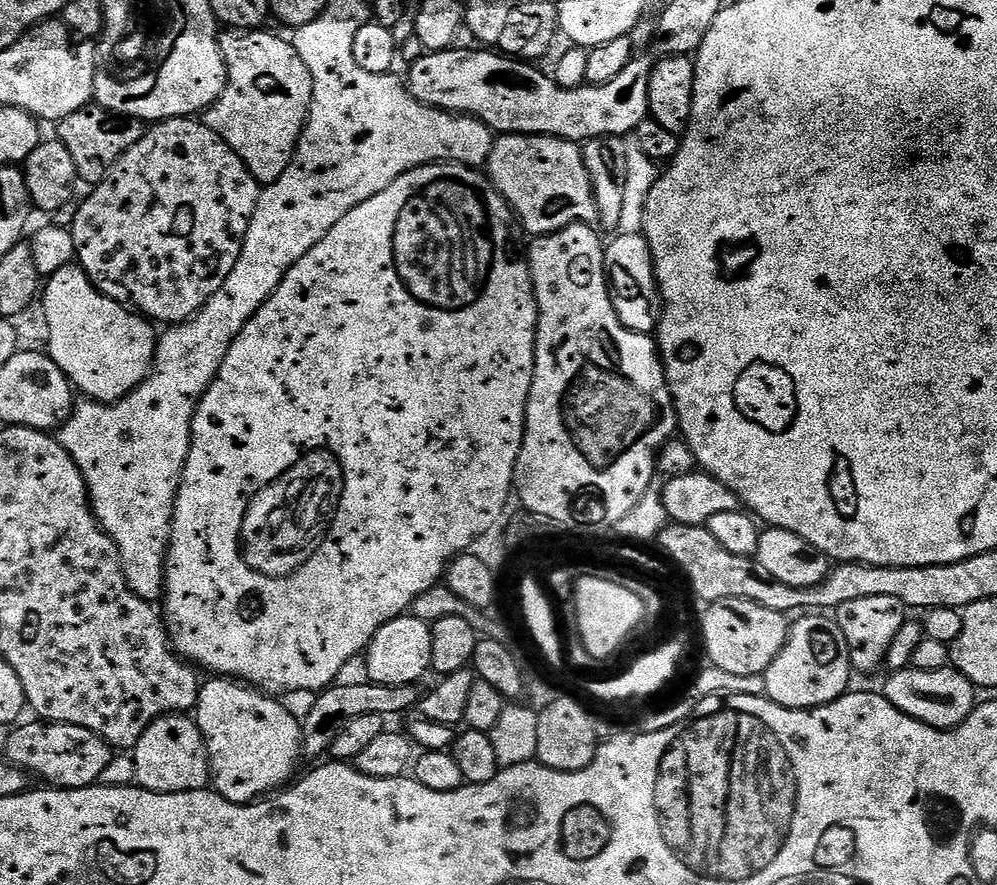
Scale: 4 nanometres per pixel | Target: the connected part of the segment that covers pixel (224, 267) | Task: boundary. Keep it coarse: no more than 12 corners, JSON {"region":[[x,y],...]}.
{"region":[[153,123],[75,209],[103,296],[181,324],[230,278],[260,181]]}

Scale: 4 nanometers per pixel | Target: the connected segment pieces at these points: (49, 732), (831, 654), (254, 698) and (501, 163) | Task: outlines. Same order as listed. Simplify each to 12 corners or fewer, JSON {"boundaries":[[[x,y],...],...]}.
{"boundaries":[[[21,723],[2,756],[54,788],[91,788],[114,749],[73,724]],[[799,617],[765,670],[783,708],[811,710],[854,676],[835,619]],[[231,678],[201,683],[194,719],[230,802],[283,789],[301,721]],[[504,134],[486,165],[529,237],[595,225],[579,143]]]}

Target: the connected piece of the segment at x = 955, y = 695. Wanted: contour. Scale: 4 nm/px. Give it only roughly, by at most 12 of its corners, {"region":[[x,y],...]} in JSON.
{"region":[[955,668],[891,673],[882,694],[931,728],[956,728],[978,703]]}

